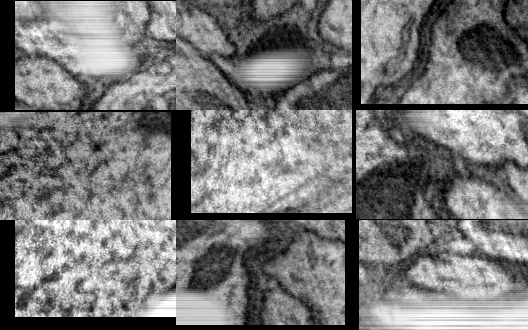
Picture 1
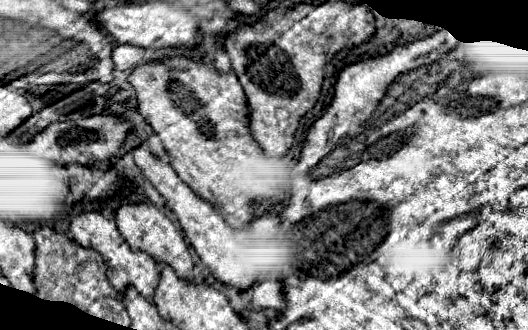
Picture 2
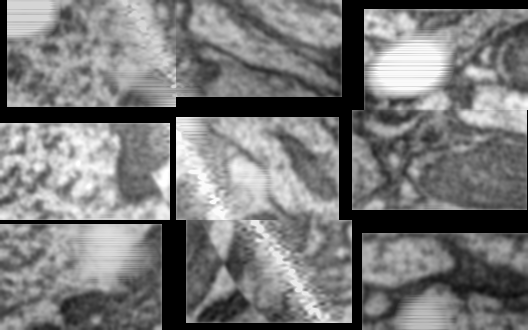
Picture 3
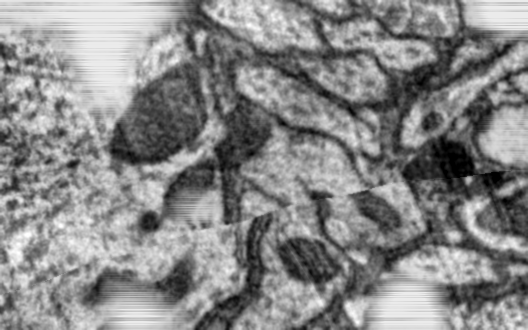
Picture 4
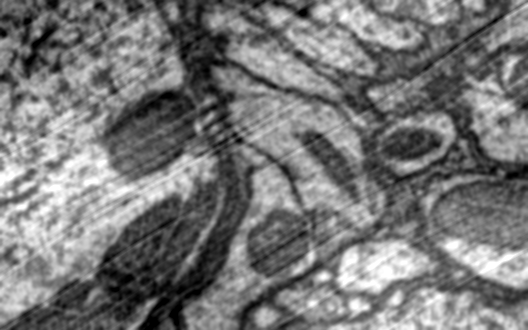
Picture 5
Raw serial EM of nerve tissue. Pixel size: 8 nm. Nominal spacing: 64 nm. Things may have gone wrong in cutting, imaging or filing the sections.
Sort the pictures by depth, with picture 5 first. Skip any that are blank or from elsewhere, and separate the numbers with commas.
5, 3, 2, 4, 1

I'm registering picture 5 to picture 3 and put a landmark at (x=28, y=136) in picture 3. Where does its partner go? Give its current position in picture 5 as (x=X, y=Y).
(x=29, y=110)

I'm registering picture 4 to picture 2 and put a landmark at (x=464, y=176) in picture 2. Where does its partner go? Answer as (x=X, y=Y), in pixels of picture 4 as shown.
(x=55, y=211)

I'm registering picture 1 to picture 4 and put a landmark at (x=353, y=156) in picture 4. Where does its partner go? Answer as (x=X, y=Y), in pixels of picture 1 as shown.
(x=197, y=45)

